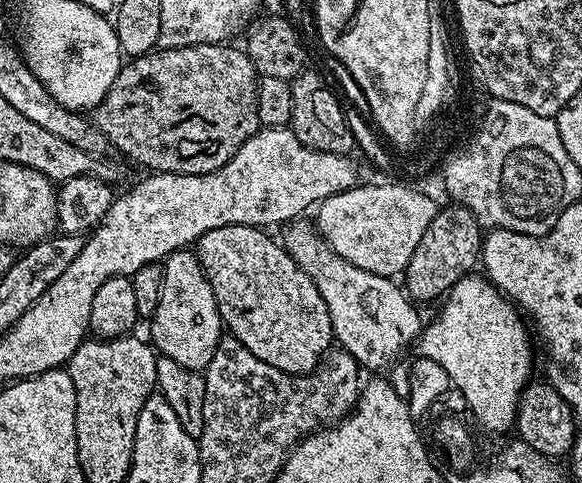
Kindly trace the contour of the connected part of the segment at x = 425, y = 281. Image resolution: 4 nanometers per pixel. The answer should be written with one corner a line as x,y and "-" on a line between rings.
450,203
447,209
446,206
439,208
436,219
428,223
424,239
420,239
416,251
412,251
412,259
406,264
404,288
407,294
418,303
436,297
445,298
461,277
475,272
480,261
483,236
483,226
479,225
476,215
472,215
472,211
466,206

